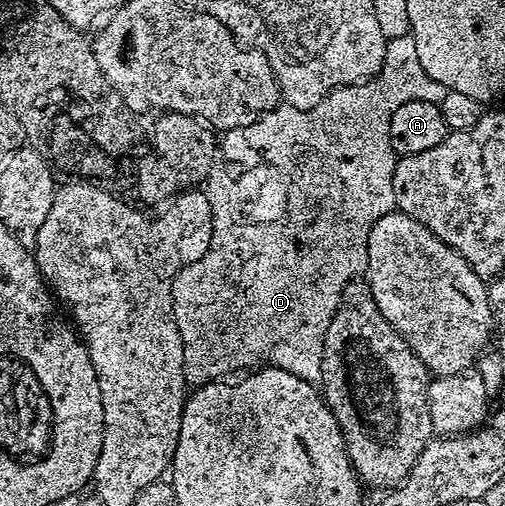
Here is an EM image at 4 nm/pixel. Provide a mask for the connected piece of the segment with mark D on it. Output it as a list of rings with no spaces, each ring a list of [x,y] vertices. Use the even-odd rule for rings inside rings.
[[[412,36],[394,37],[386,44],[384,62],[382,63],[379,73],[377,73],[375,77],[363,83],[343,85],[341,89],[336,89],[330,95],[326,95],[326,99],[322,99],[322,103],[318,103],[318,107],[314,107],[313,109],[296,109],[293,105],[281,103],[277,105],[276,108],[271,109],[268,113],[263,113],[254,123],[246,123],[246,127],[234,127],[233,129],[223,130],[222,136],[218,141],[218,156],[214,162],[210,180],[206,185],[206,192],[210,199],[210,207],[212,208],[212,238],[210,239],[210,247],[206,251],[206,255],[202,255],[202,259],[198,259],[198,263],[190,263],[190,267],[186,267],[177,275],[174,279],[174,287],[172,288],[172,310],[174,311],[174,319],[176,320],[176,326],[178,327],[178,335],[182,339],[182,347],[184,348],[184,375],[193,386],[199,387],[201,385],[207,385],[210,381],[218,381],[227,378],[226,375],[231,369],[245,368],[244,370],[247,370],[249,367],[256,367],[261,363],[268,362],[271,362],[277,369],[285,369],[286,371],[293,373],[298,379],[302,379],[303,381],[311,381],[313,383],[319,382],[320,372],[322,371],[322,347],[324,346],[324,340],[326,339],[326,327],[330,327],[330,319],[334,319],[334,315],[338,311],[340,300],[344,294],[344,288],[347,285],[351,285],[354,279],[359,278],[361,274],[367,270],[368,244],[370,243],[370,231],[374,227],[374,223],[382,215],[391,213],[396,209],[394,193],[384,193],[384,189],[380,189],[380,177],[372,177],[372,181],[376,181],[376,185],[372,185],[372,189],[360,191],[358,183],[350,183],[352,177],[348,177],[348,181],[344,179],[342,159],[334,159],[334,157],[384,157],[384,165],[396,165],[398,154],[392,150],[392,144],[390,143],[390,119],[392,118],[392,113],[398,111],[398,107],[402,107],[402,103],[410,103],[411,101],[435,101],[438,103],[447,95],[448,91],[449,90],[445,85],[438,83],[434,79],[430,79],[430,75],[426,75],[426,70],[422,68],[422,63],[418,60],[418,47],[414,43]]]

